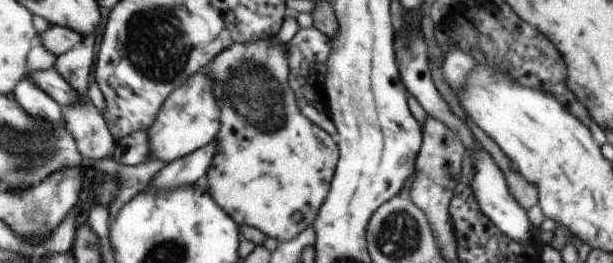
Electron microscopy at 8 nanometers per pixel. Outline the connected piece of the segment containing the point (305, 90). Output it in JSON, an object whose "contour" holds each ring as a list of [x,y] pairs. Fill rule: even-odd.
{"contour":[[[312,25],[309,28],[300,28],[285,45],[284,51],[288,53],[288,85],[294,91],[300,113],[304,117],[308,117],[308,121],[312,121],[314,125],[324,129],[330,137],[336,139],[338,134],[332,119],[330,119],[328,97],[324,85],[326,57],[330,53],[330,38]]]}

